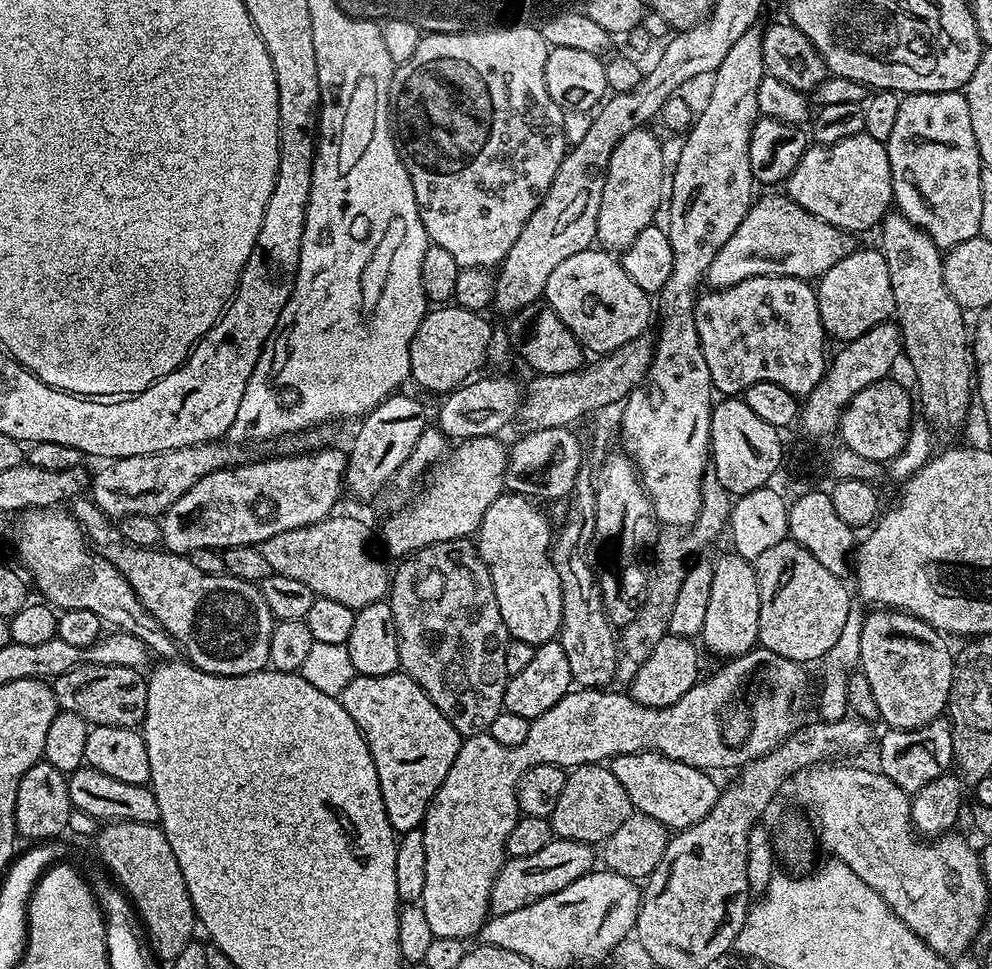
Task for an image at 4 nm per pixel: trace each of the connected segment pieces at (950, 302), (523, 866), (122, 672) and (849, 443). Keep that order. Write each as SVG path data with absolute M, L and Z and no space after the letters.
M899 210L889 211L888 215L880 221L878 225L878 233L880 232L880 244L878 243L878 251L886 258L886 270L890 270L890 290L894 290L894 322L900 327L900 343L902 345L902 356L912 367L912 372L916 375L916 388L920 391L920 400L918 396L918 408L924 411L923 419L927 421L933 429L939 428L956 428L968 416L968 407L974 404L974 364L970 359L970 328L964 325L965 309L958 306L958 302L954 302L954 298L950 294L950 290L946 290L946 282L944 281L944 257L942 250L932 241L930 234L926 234L918 226L914 226L914 222L910 222L910 218L906 218Z
M554 838L538 854L530 854L530 858L505 859L492 893L488 899L488 907L492 916L505 916L514 914L514 910L522 910L522 906L538 902L550 894L558 894L558 890L566 890L570 882L578 882L587 872L593 871L598 856L594 853L593 845L583 844L577 840L562 840Z
M81 662L76 668L51 681L57 705L65 712L78 714L89 725L122 726L139 729L146 718L148 676L130 666L98 666Z
M895 379L879 380L870 386L866 386L866 390L862 390L858 394L854 394L844 412L840 415L840 426L838 436L841 436L843 447L854 450L854 454L862 454L862 458L870 458L871 460L879 460L887 462L896 457L897 454L906 446L906 438L908 437L908 429L914 423L912 417L912 408L914 412L914 400L908 397L908 392L900 384L895 384Z

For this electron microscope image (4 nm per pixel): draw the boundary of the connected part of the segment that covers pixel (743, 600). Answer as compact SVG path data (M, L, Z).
M727 550L720 557L715 557L712 569L714 582L710 582L710 602L706 609L706 622L702 633L703 647L720 658L735 658L751 652L758 644L758 578L753 561L742 558L735 550Z

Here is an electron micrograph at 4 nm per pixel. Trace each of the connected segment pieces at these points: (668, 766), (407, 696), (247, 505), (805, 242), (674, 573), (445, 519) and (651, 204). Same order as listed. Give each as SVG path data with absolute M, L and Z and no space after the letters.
M635 752L615 756L610 761L610 767L614 778L622 782L633 809L645 812L669 830L689 828L694 822L702 822L702 818L714 810L722 791L721 785L716 785L705 769L686 766L686 762L666 758L661 752Z
M397 670L386 674L385 676L361 676L356 675L350 682L350 686L346 686L346 690L339 696L339 701L344 705L346 714L350 714L350 718L354 718L354 722L360 727L360 732L364 736L364 741L368 744L370 754L374 758L374 770L378 770L378 782L382 790L382 802L386 806L386 818L390 818L390 826L398 834L403 834L420 828L424 823L430 802L434 798L434 794L442 786L442 782L446 778L446 774L450 774L450 766L454 766L454 758L458 758L458 750L462 743L462 737L459 732L454 730L454 726L447 718L438 710L438 706L434 706L434 702L430 702L430 698L418 686L418 682L414 682L408 676L404 675L403 671Z
M325 446L307 454L287 454L273 460L260 460L257 464L241 462L231 468L223 468L214 474L206 474L202 482L194 482L174 506L170 506L159 517L160 538L163 547L169 552L190 554L194 550L215 548L223 550L234 546L265 544L274 534L286 530L308 528L328 519L337 511L340 491L345 491L344 471L348 465L347 455L336 448Z
M786 194L780 196L764 196L755 201L752 209L742 218L738 230L730 234L730 239L726 241L726 246L714 254L714 262L710 262L706 284L709 289L729 288L738 282L746 282L746 278L755 276L789 276L799 280L815 281L834 262L842 262L858 247L857 237L850 232L843 232L841 228L830 226L822 218L810 214L810 210L802 210L796 202L791 200Z
M708 470L701 484L701 509L698 510L697 520L687 530L681 531L684 532L681 536L668 536L661 542L660 549L656 552L656 565L648 568L646 602L642 602L642 610L638 610L634 622L619 629L616 642L616 680L624 683L621 685L631 685L634 674L638 674L646 658L650 658L654 646L658 646L658 642L669 635L670 614L682 586L682 578L686 578L688 573L690 561L700 554L695 552L714 543L720 531L723 533L727 529L733 503L733 497L722 486L722 482L718 482L715 472Z
M479 436L459 441L440 463L432 465L426 483L419 489L420 497L385 522L385 550L392 556L407 558L431 544L462 540L479 533L490 502L497 500L505 491L507 465L508 448L500 438Z
M641 126L626 134L614 146L610 154L610 166L606 170L606 186L602 186L602 206L598 206L596 238L603 251L613 254L624 249L657 219L656 207L661 207L660 191L666 188L664 152L652 132Z

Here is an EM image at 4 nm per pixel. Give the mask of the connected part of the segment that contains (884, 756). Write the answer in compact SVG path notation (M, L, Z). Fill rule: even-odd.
M941 718L914 730L888 728L885 733L880 740L878 768L902 791L914 794L922 790L928 782L934 782L934 778L945 775L953 767L951 719Z

